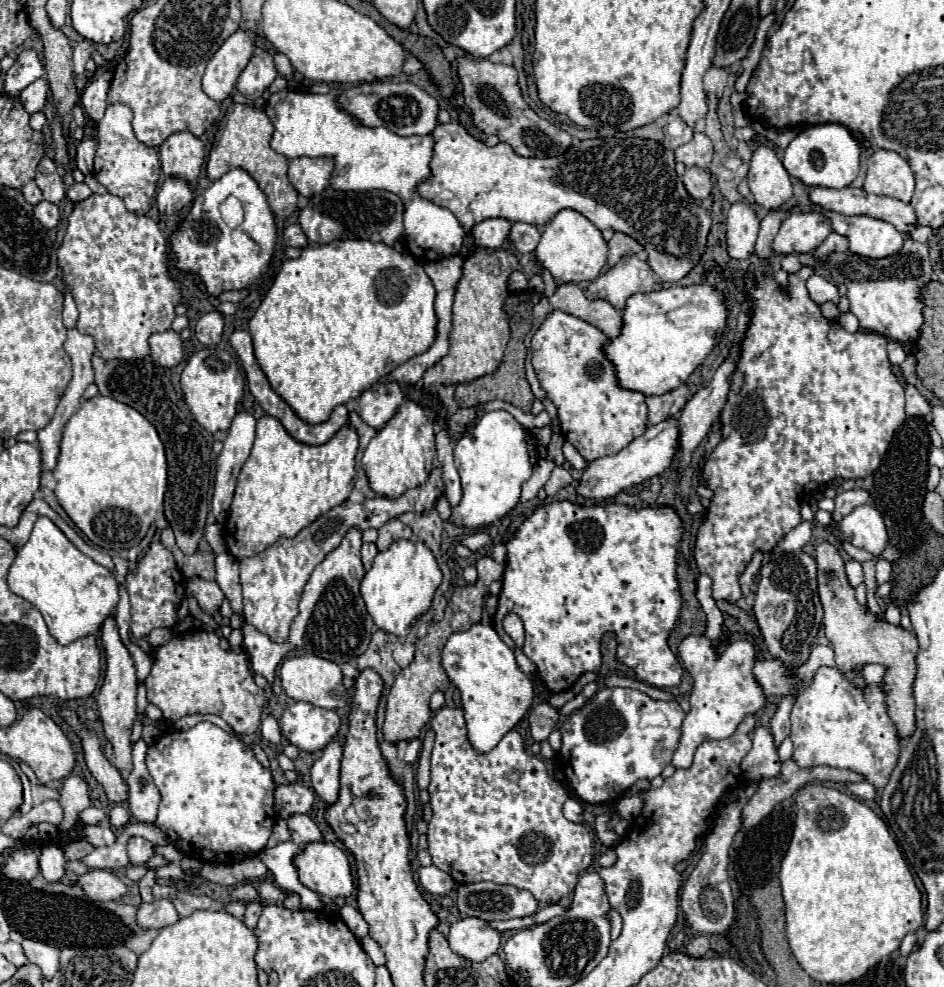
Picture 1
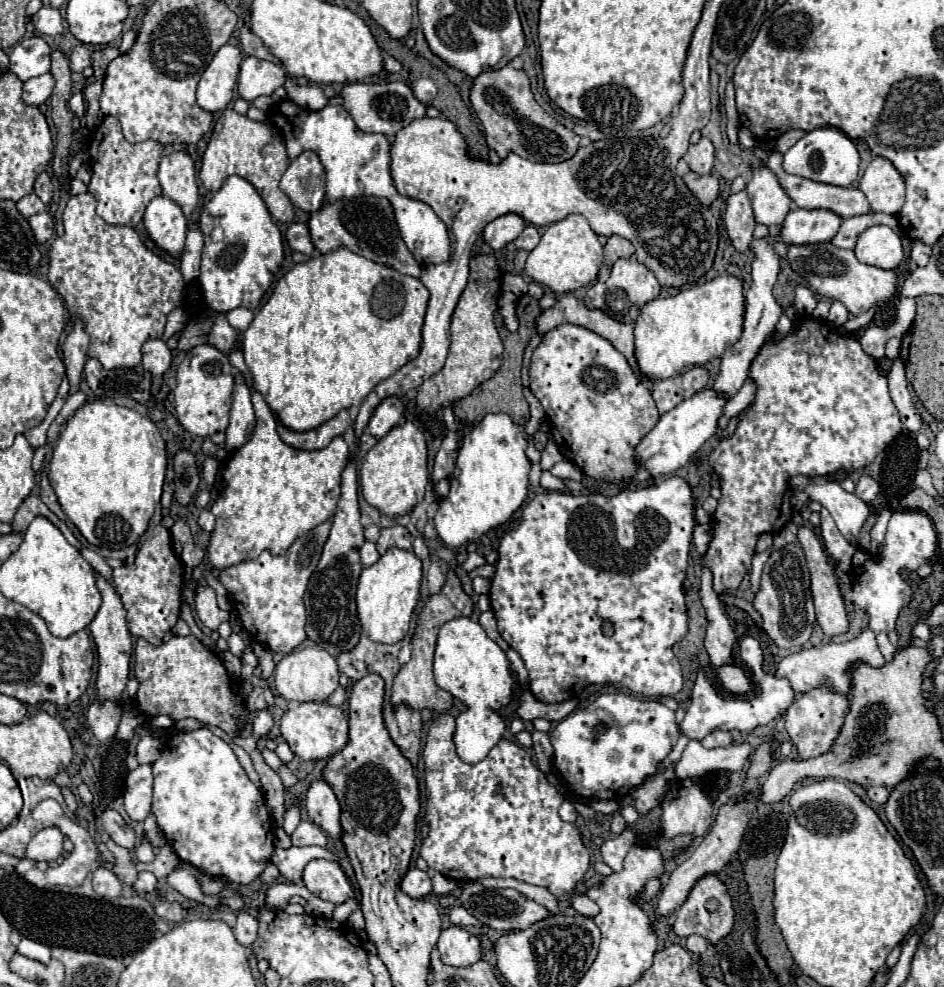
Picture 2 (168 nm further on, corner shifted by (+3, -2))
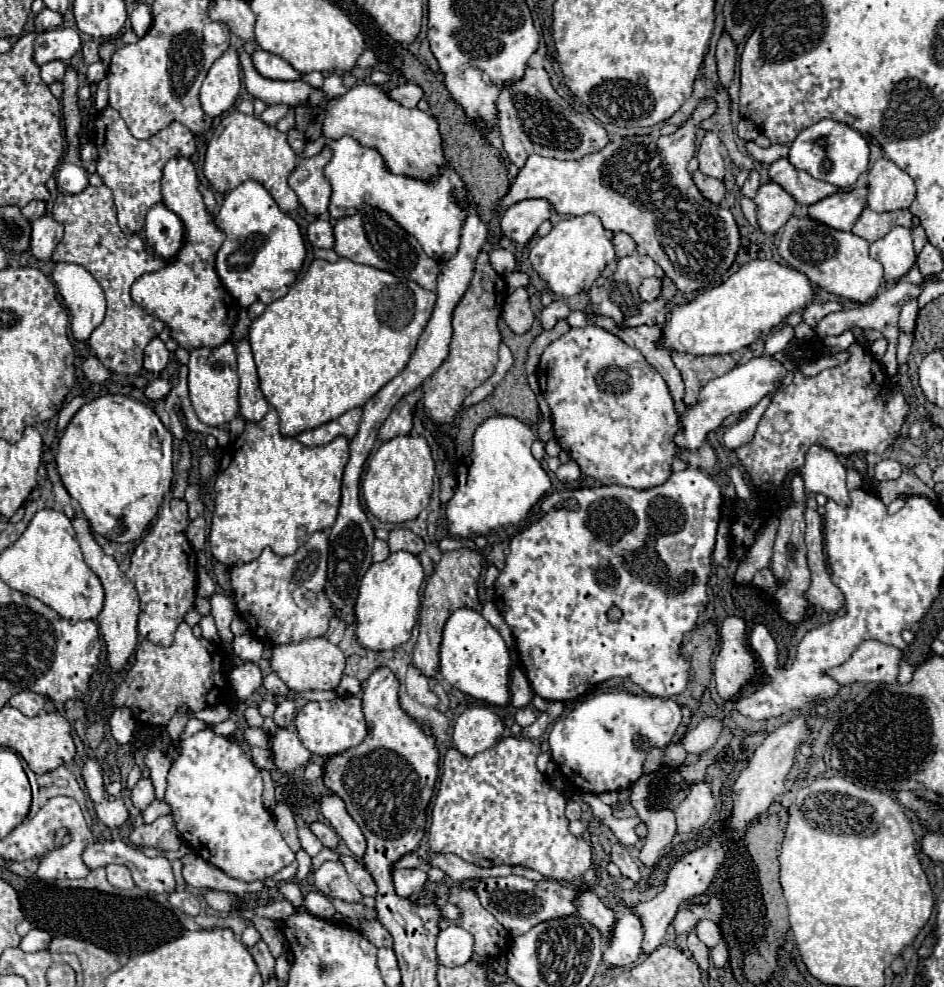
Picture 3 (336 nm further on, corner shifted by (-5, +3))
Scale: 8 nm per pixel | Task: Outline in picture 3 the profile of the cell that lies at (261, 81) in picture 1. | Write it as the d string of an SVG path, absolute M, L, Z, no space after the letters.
M257 49L253 55L253 65L257 67L257 71L261 75L265 75L267 79L281 79L281 81L295 81L295 79L301 79L303 75L299 71L295 71L287 61L283 61L281 57L269 53L269 51L263 51L263 49Z

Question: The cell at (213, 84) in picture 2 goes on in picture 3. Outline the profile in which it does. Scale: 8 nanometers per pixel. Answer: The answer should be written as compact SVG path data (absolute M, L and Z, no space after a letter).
M227 49L209 69L203 85L201 85L201 109L209 117L219 117L229 111L241 89L241 69L237 51Z

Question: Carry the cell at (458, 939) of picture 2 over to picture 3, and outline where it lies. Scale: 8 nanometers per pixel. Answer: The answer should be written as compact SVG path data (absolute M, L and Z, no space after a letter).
M449 925L437 935L437 961L445 967L465 965L473 955L473 935L459 925Z

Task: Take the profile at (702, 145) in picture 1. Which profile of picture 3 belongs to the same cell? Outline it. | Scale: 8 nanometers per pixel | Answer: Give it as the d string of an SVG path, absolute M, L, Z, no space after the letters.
M705 133L703 141L701 141L701 147L699 147L699 153L697 153L697 159L699 159L699 171L709 175L709 177L715 177L719 181L723 181L725 177L725 161L719 153L719 137L717 133Z

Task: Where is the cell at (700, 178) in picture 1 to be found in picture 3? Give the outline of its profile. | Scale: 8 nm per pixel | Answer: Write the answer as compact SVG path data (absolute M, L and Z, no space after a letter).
M695 171L693 173L693 181L695 181L697 189L703 193L703 197L709 199L711 203L717 205L725 197L725 185L723 185L723 181L713 179L713 177L707 177L701 171Z

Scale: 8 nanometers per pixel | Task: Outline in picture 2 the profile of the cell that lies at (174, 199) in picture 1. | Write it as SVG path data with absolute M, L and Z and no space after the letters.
M163 194L153 198L145 210L143 224L147 234L159 248L167 250L171 256L181 256L187 232L187 218L183 216L183 210L175 200Z

